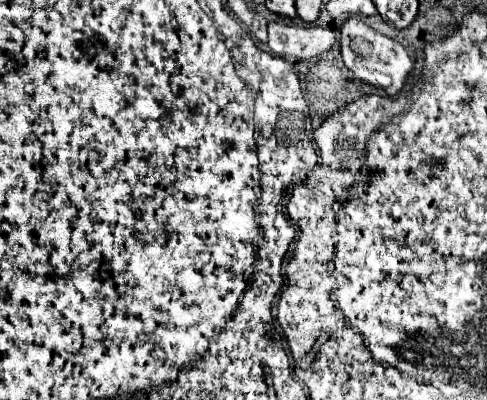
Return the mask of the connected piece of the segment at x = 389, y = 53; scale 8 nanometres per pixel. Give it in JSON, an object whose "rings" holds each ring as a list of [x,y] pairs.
{"rings":[[[360,18],[346,20],[342,24],[340,34],[342,34],[342,38],[340,38],[342,60],[344,60],[346,68],[352,70],[352,74],[356,78],[360,78],[362,82],[372,84],[376,90],[382,90],[388,96],[394,96],[404,88],[404,82],[414,68],[414,62],[412,62],[410,54],[406,52],[406,48],[402,44],[398,44],[396,40],[372,30]]]}

